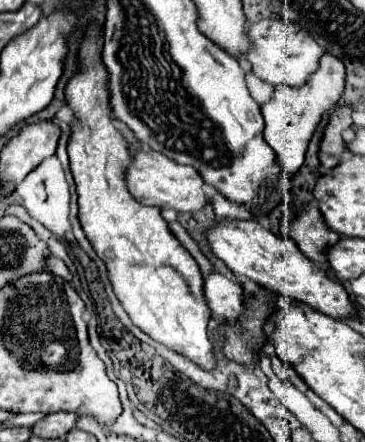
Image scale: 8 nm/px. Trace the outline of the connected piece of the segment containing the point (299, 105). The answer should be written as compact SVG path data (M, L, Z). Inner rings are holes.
M324 54L322 60L320 60L318 70L308 80L308 84L304 84L300 88L276 86L272 98L266 104L260 106L260 112L262 112L264 122L266 122L264 140L276 152L276 158L278 158L280 168L282 168L282 174L278 178L274 190L270 190L268 184L264 184L261 188L260 194L263 198L266 197L267 201L253 214L255 217L262 218L266 216L292 190L292 178L298 172L298 168L302 166L302 162L304 162L304 154L306 154L308 142L310 142L310 138L312 138L322 114L332 110L336 106L336 102L340 100L342 92L344 92L344 74L346 74L344 64L338 58L334 58L330 54Z

